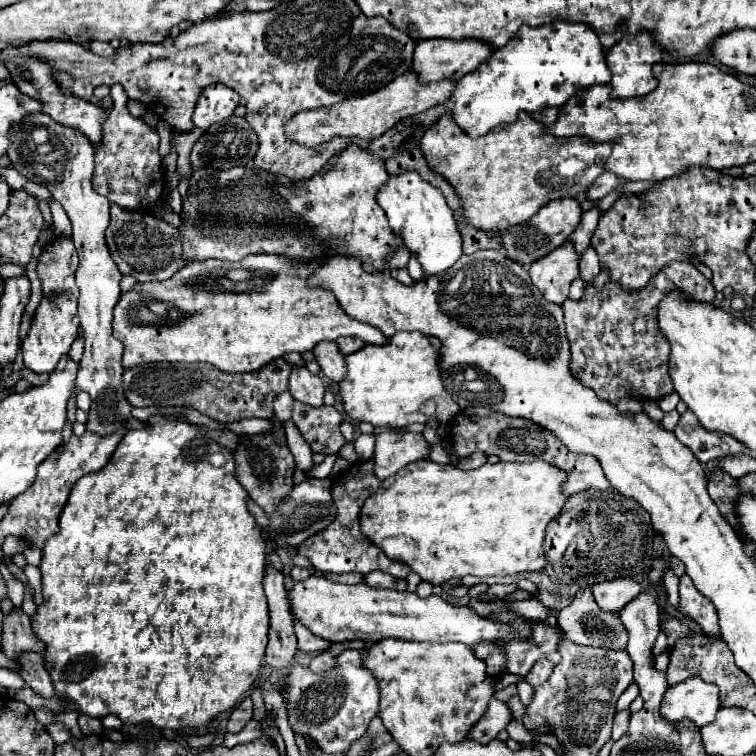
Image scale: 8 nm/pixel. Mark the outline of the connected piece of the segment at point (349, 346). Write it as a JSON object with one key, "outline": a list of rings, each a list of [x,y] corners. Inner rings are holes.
{"outline":[[[338,338],[336,344],[342,354],[354,354],[364,346],[364,342],[360,338]]]}

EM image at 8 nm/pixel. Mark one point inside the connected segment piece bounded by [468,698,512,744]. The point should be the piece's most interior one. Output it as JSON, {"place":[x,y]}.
{"place":[498,716]}

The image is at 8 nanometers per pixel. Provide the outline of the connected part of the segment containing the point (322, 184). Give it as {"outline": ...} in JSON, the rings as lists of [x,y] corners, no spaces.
{"outline":[[[348,144],[338,156],[330,158],[330,162],[318,172],[314,174],[310,180],[306,182],[296,182],[292,188],[290,186],[284,186],[284,184],[278,184],[276,180],[276,174],[274,172],[268,172],[268,170],[256,170],[252,166],[238,166],[238,168],[230,168],[230,170],[224,170],[224,172],[218,172],[214,178],[210,180],[204,180],[198,184],[196,192],[188,192],[184,198],[182,198],[182,212],[180,212],[180,226],[178,226],[178,232],[180,232],[180,238],[182,238],[182,260],[190,262],[190,260],[228,260],[228,262],[236,262],[236,260],[242,260],[250,254],[282,254],[282,256],[288,256],[288,258],[300,258],[300,260],[318,260],[322,256],[354,256],[358,258],[366,268],[368,272],[376,272],[380,268],[384,268],[386,264],[386,256],[394,250],[394,248],[402,248],[402,240],[390,232],[390,224],[388,224],[388,218],[384,214],[384,210],[378,206],[376,202],[376,192],[380,190],[380,186],[386,182],[388,178],[388,172],[384,168],[384,162],[374,156],[368,148],[360,148],[358,144]]]}

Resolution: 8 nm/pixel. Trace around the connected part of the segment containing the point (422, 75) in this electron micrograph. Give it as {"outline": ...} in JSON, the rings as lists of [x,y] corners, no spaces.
{"outline":[[[422,40],[414,48],[412,56],[412,66],[410,70],[416,74],[420,84],[430,84],[430,82],[440,82],[440,80],[460,80],[464,74],[472,72],[478,68],[484,58],[490,58],[492,48],[476,42],[476,40]]]}

